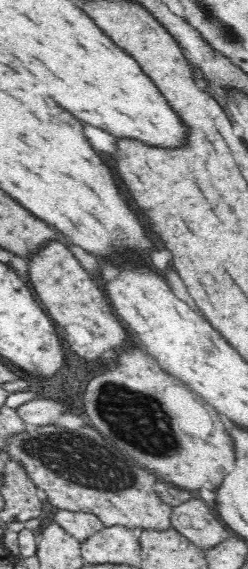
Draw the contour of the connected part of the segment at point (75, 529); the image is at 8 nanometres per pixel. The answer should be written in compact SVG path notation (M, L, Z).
M68 510L58 511L54 515L54 522L61 525L80 543L86 541L86 539L92 537L104 527L97 515L86 513L85 510L78 510L77 512Z

